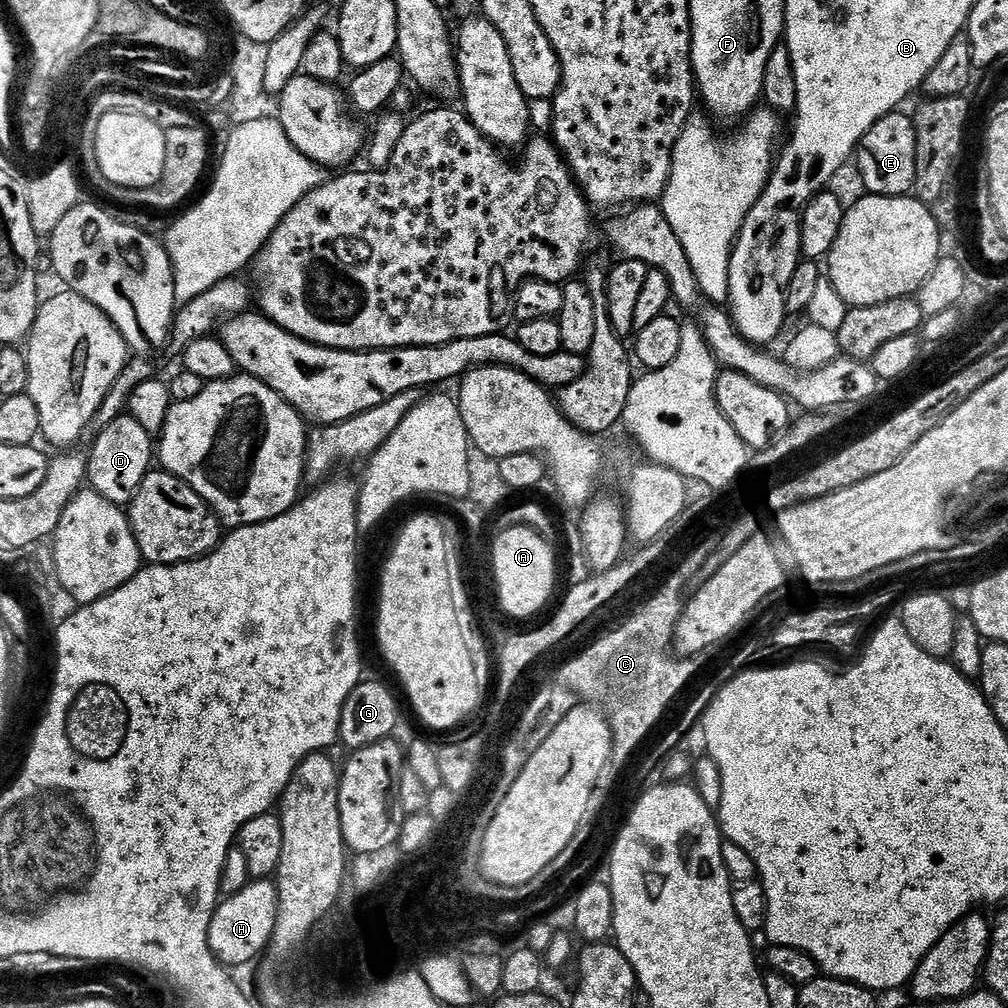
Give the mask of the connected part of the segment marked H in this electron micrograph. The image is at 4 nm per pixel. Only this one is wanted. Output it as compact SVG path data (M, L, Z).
M255 879L236 895L225 897L211 916L207 942L215 958L227 968L242 966L267 949L277 918L277 888L271 879Z

